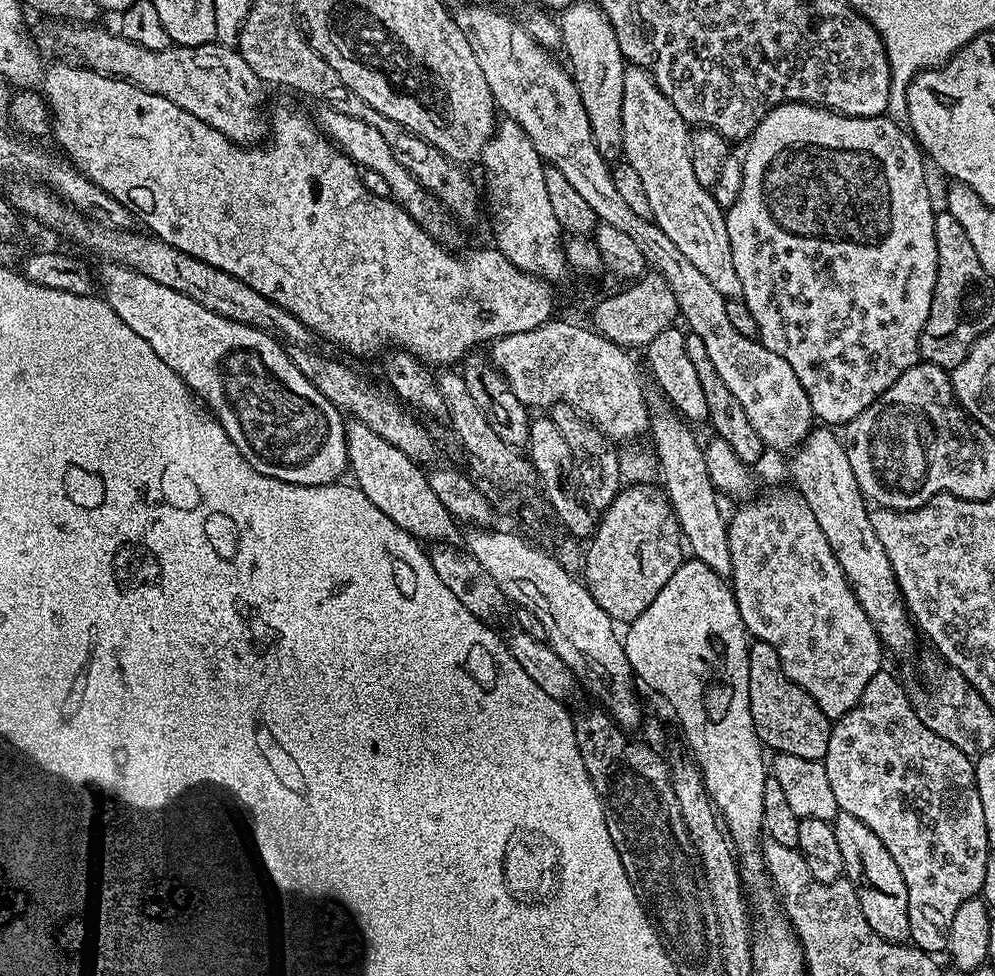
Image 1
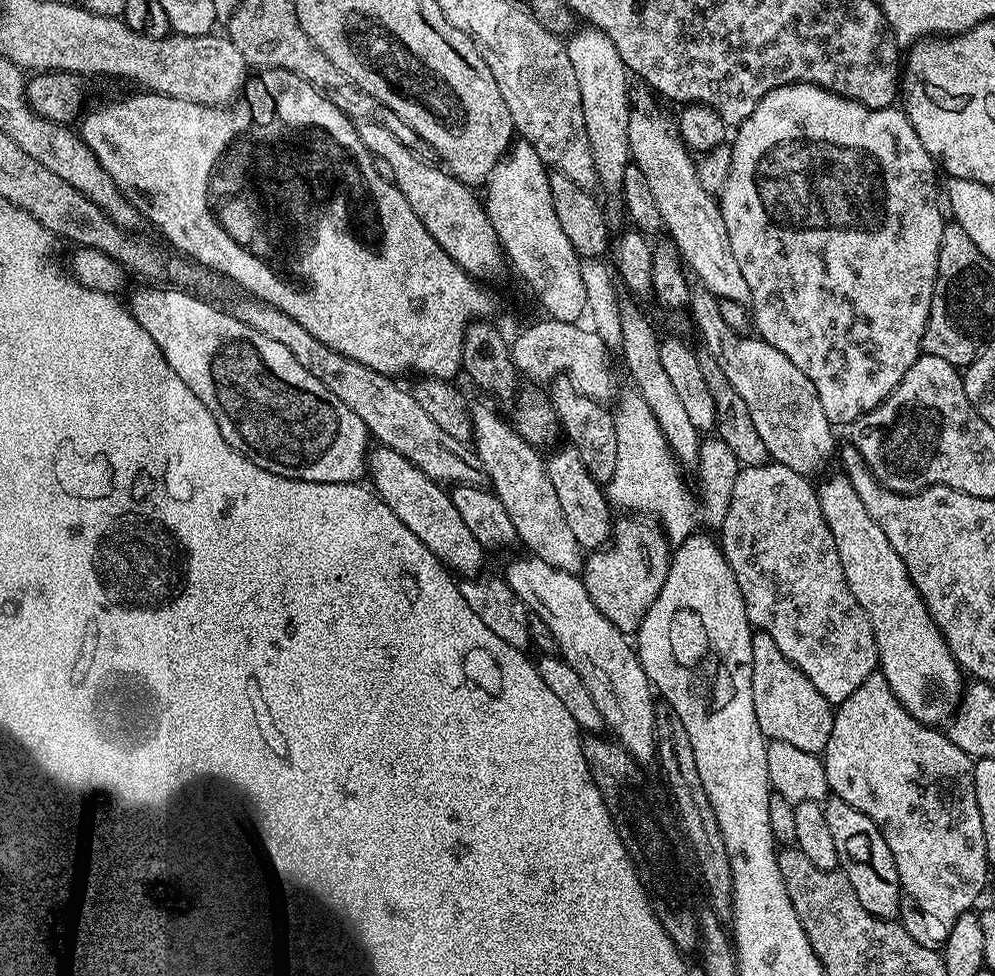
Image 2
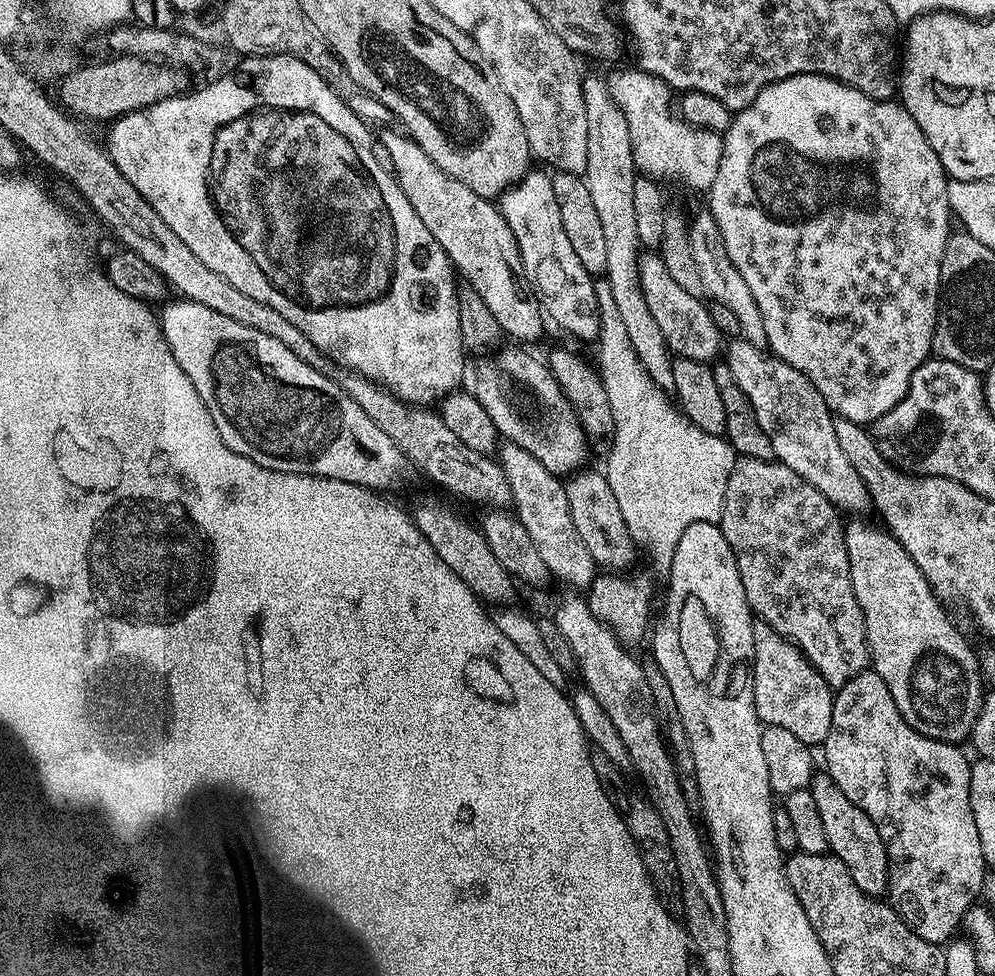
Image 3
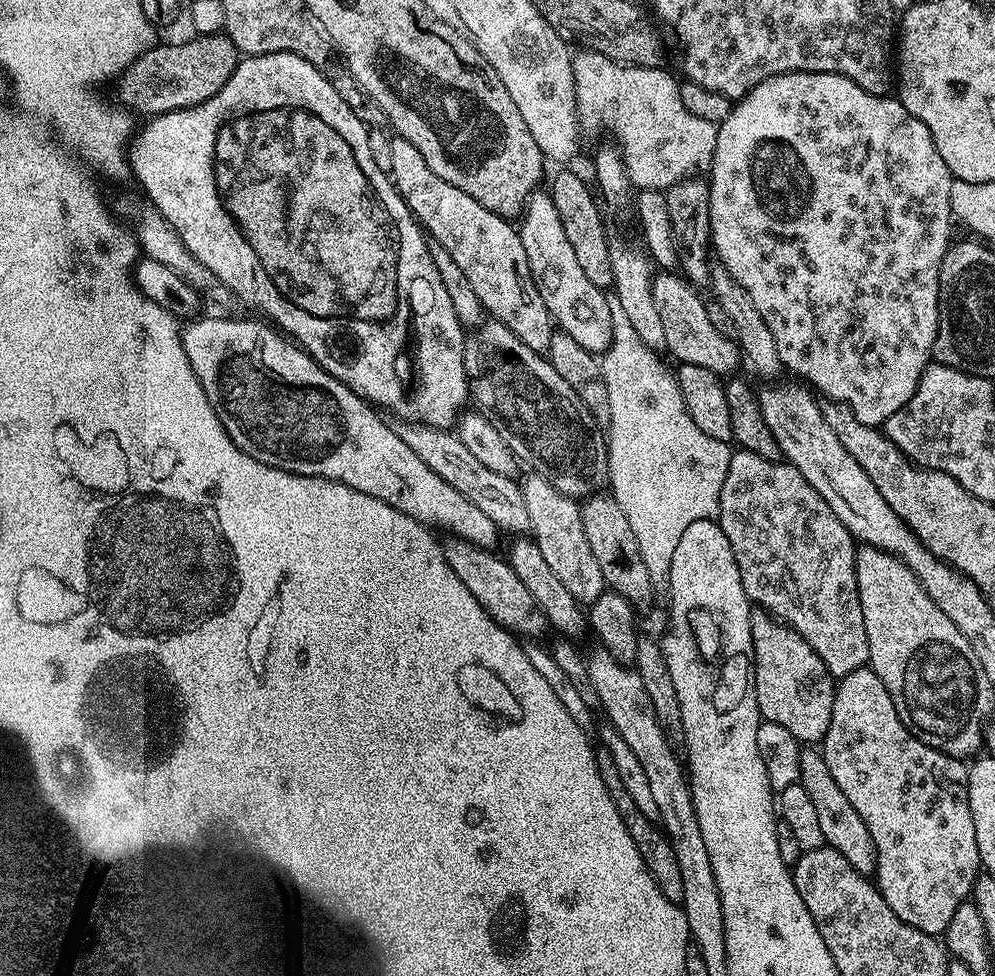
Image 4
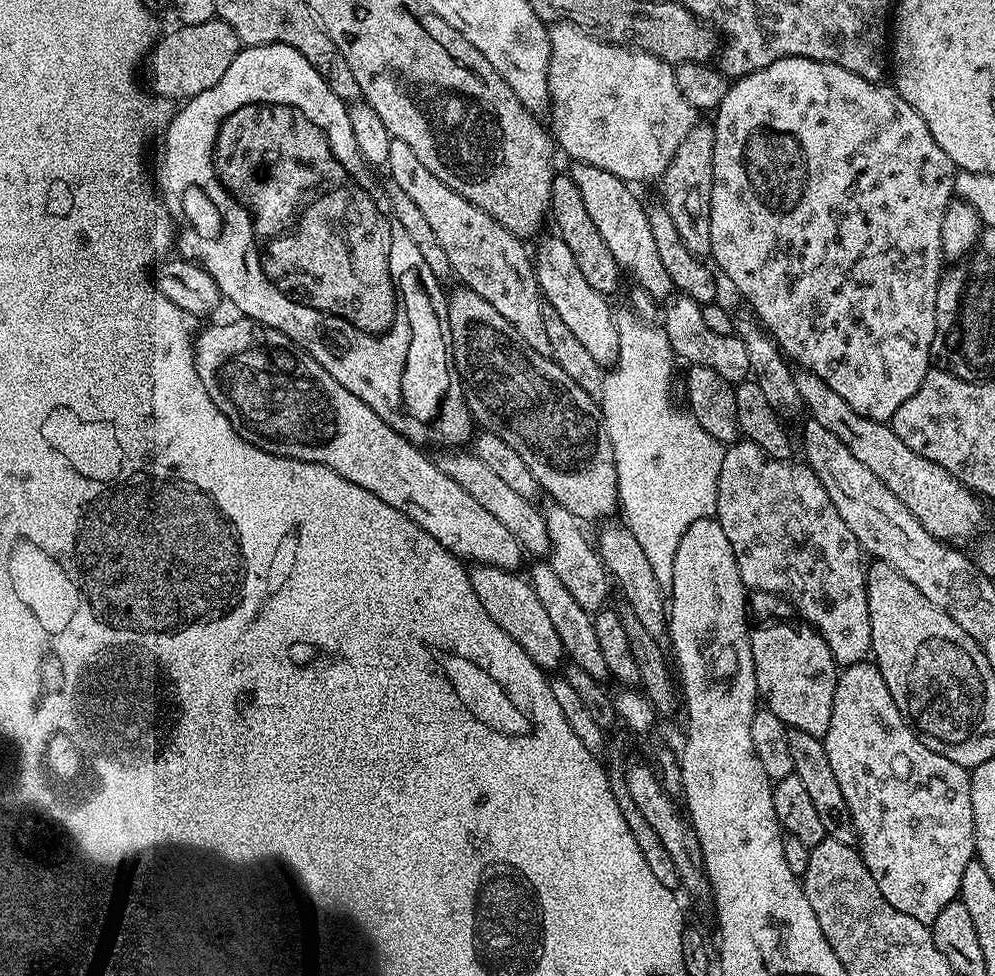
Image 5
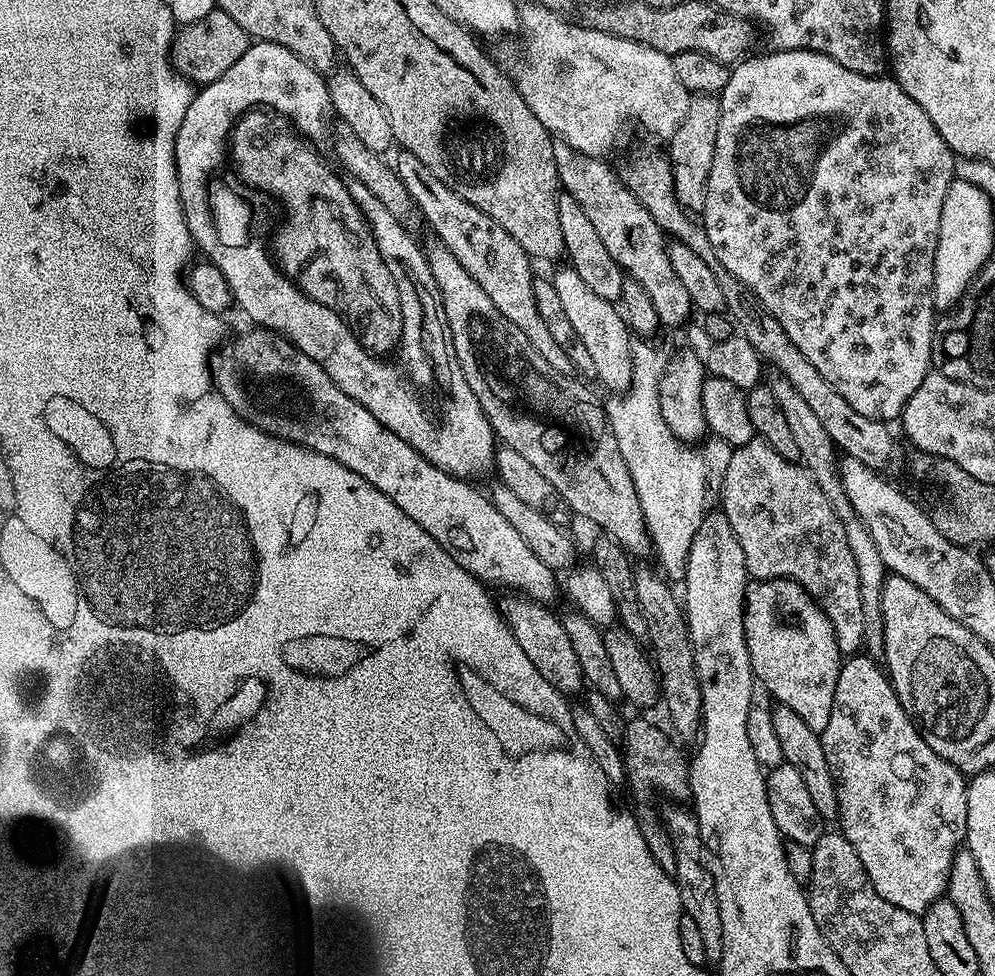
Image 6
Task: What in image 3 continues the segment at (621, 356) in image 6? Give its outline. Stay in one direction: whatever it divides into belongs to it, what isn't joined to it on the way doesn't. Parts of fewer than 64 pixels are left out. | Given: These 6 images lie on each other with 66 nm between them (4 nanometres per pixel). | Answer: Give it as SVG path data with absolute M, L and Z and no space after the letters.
M529 170L521 180L517 180L498 197L498 207L506 218L506 226L510 226L518 242L518 254L522 254L522 266L526 270L526 278L532 283L532 288L540 299L540 307L546 313L547 319L551 323L553 320L558 327L565 328L570 335L577 336L580 340L595 341L600 335L600 315L594 277L574 254L566 230L562 227L562 214L558 210L558 197L554 194L552 176L547 171L544 172Z

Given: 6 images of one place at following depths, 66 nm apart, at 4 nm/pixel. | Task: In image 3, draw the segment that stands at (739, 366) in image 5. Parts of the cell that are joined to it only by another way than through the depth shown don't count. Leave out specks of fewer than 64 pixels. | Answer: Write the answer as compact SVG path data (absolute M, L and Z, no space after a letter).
M641 251L638 278L642 294L646 297L646 307L662 329L662 338L666 338L666 346L673 357L715 361L715 356L719 357L722 352L722 333L714 326L714 318L710 318L707 303L701 297L686 294L686 290L682 290L682 286L670 278L666 262L662 262L659 251Z

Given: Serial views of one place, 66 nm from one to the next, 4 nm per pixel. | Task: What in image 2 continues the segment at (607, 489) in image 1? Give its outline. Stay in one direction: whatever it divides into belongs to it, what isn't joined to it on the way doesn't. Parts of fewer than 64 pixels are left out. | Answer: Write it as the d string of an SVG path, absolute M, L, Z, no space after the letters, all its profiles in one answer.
M557 376L550 384L550 399L563 435L568 435L567 443L578 450L578 458L582 458L582 466L593 476L601 486L607 486L614 474L614 462L618 462L618 434L616 433L616 418L608 412L603 403L583 396L570 382L568 376Z

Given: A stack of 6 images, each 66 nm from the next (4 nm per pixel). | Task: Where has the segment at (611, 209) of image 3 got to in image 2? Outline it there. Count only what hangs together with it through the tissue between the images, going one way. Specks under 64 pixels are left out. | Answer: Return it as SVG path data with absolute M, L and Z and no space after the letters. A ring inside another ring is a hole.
M580 27L567 37L566 47L578 78L578 90L582 94L582 122L586 122L586 138L590 138L590 154L594 154L596 182L601 189L604 187L608 192L620 194L626 170L633 163L629 135L633 102L628 92L630 73L614 42L606 38L602 29ZM625 311L623 315L621 315L620 321L622 322L622 342L620 343L620 347L618 350L620 354L624 354L624 364L626 367L628 367L629 374L632 375L633 380L636 382L636 384L634 384L635 391L640 393L640 397L646 402L646 406L650 406L650 410L654 414L654 418L658 422L658 426L660 427L660 429L662 430L662 434L666 438L668 448L672 452L673 456L676 457L677 461L679 461L679 463L684 466L687 466L687 464L695 465L700 459L700 445L702 443L702 436L701 433L696 431L693 423L689 421L689 417L686 414L684 407L682 406L682 402L678 399L678 394L677 392L675 392L674 386L670 383L670 378L666 378L666 370L664 369L664 367L662 367L662 354L660 353L661 337L659 335L656 336L656 332L654 329L652 329L652 324L650 321L643 320L642 317L635 316L635 314L632 312Z

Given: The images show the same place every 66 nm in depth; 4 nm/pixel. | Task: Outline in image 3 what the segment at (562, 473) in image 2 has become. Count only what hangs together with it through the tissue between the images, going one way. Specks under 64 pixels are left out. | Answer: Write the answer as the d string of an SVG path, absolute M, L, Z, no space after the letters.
M603 471L573 472L563 481L567 501L570 504L570 516L574 520L583 545L590 550L594 562L601 569L623 573L636 560L638 545L632 540L630 530L626 526L626 518L622 518L622 510L618 506L618 498L614 498L614 490L610 490L610 482Z

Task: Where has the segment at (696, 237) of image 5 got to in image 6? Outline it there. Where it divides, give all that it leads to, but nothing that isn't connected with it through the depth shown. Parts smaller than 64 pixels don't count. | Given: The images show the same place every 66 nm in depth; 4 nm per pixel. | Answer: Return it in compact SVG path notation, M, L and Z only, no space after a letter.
M693 95L688 101L686 118L682 118L666 148L666 155L672 161L676 197L680 205L692 214L703 213L706 206L706 186L710 178L710 166L714 162L714 142L718 142L719 121L719 99L716 96Z

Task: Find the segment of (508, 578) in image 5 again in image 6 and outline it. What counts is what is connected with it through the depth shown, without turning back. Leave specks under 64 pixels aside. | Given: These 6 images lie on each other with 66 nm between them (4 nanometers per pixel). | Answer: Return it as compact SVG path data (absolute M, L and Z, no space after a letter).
M504 594L499 597L498 607L500 615L510 626L510 634L518 641L518 646L522 646L522 651L526 653L526 658L530 658L530 663L538 669L538 674L554 686L566 698L573 698L580 691L585 691L586 685L582 666L578 666L578 654L574 654L574 645L570 643L570 637L566 635L566 626L563 619L555 616L551 612L547 603L531 600L528 596L519 594Z

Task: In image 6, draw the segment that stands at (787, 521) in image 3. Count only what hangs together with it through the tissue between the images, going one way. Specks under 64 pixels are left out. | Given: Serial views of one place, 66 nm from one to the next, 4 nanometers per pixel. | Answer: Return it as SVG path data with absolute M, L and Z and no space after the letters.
M753 438L746 442L746 446L732 449L730 466L726 466L719 484L720 500L724 503L722 511L730 522L730 530L734 530L734 538L738 538L738 546L742 546L742 558L746 558L749 577L753 581L797 580L812 595L826 618L830 618L841 653L859 653L865 647L866 618L862 614L858 566L854 564L854 554L850 552L843 522L808 469L803 463L782 458L782 454L778 454L778 450L771 448L766 441Z

